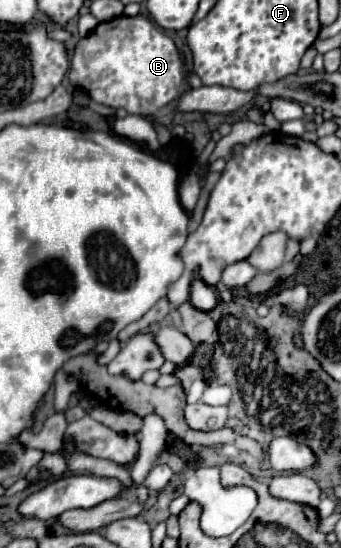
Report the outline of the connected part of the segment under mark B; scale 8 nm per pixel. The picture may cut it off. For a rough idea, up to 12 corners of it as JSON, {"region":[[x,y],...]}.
{"region":[[146,16],[76,44],[70,82],[128,114],[180,96],[172,38]]}

